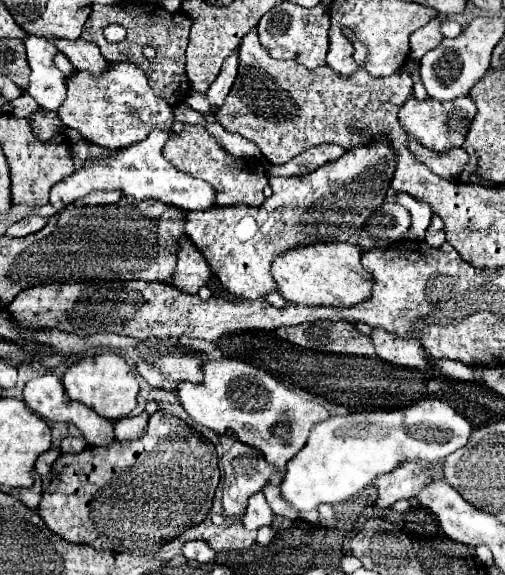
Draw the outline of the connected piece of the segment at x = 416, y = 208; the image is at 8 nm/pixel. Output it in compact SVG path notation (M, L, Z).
M392 192L394 200L398 204L402 204L404 208L410 208L410 216L412 216L412 224L410 224L410 232L408 238L412 240L424 240L424 232L430 226L430 220L434 216L432 208L428 208L428 204L420 204L420 200L412 200L408 194L404 192Z

